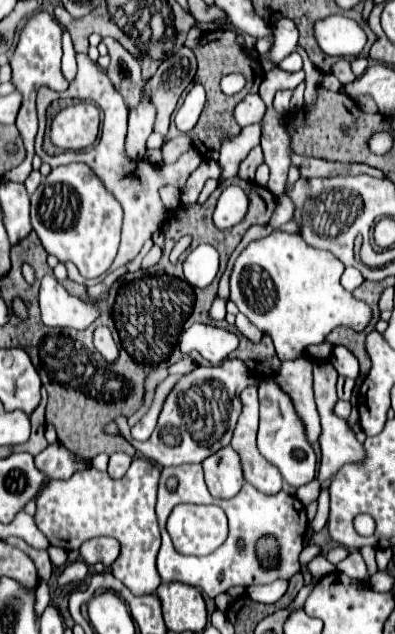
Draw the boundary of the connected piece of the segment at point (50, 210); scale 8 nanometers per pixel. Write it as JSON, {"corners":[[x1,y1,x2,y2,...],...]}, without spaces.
{"corners":[[71,163,71,165,63,165,63,167,53,169,41,181,41,185,35,189,35,193,31,195,31,223,33,223,35,233,41,239,43,247,47,249,47,253,55,255,61,263,63,261,75,263,79,273,87,279,99,277,111,267,111,263,117,255,117,247,119,247,121,217,123,217,123,211,121,211,117,199,113,195,107,195,101,181,83,163]]}

